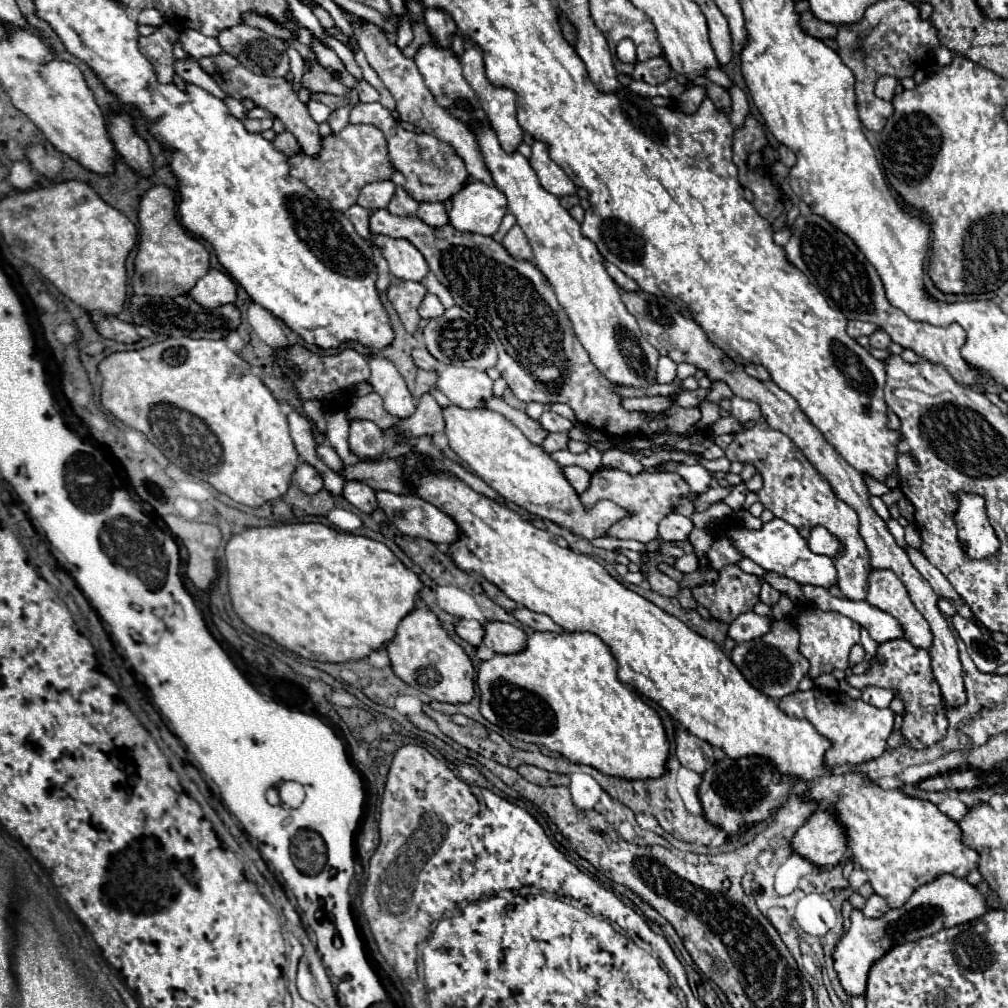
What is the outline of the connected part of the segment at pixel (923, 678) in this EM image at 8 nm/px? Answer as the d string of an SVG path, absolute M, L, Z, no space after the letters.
M908 639L884 641L878 645L876 657L870 659L870 669L862 675L852 675L848 679L848 683L858 689L874 685L874 687L892 689L896 693L896 697L904 703L900 733L912 749L924 749L924 747L930 747L930 745L938 743L940 739L944 739L948 719L946 719L946 711L942 707L942 693L932 675L930 655L926 649L914 647Z

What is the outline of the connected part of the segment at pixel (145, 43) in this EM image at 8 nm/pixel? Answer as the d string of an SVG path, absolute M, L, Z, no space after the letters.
M170 23L160 25L152 35L140 37L140 51L150 59L160 83L170 83L176 75L174 71L174 43L178 41L180 31Z

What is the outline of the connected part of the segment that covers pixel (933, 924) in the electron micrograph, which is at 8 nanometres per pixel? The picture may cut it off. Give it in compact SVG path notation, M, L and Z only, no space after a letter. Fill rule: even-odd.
M948 873L938 875L934 881L918 887L902 907L890 909L878 919L870 919L860 909L854 909L846 935L836 941L836 947L832 951L834 969L842 989L848 997L862 997L866 993L870 967L880 961L892 947L908 941L920 941L922 937L934 935L944 927L968 923L972 919L978 919L978 915L984 915L986 911L988 907L984 895L966 879L958 879Z

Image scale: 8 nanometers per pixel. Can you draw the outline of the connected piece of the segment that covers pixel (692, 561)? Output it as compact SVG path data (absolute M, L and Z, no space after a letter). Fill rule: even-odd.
M688 553L688 555L680 557L680 559L674 563L674 567L676 567L678 571L682 571L682 573L692 573L692 571L696 571L698 567L696 567L696 557L694 557L694 553Z

